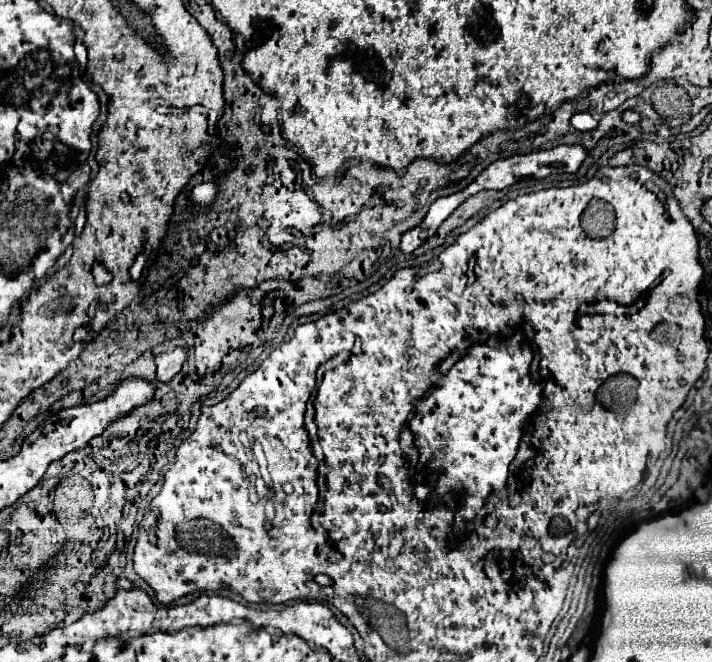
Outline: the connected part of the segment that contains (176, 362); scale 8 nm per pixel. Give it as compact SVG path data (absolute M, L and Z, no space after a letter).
M174 348L156 356L156 368L158 368L156 378L160 382L170 382L182 370L184 360L186 360L186 352L182 348Z

